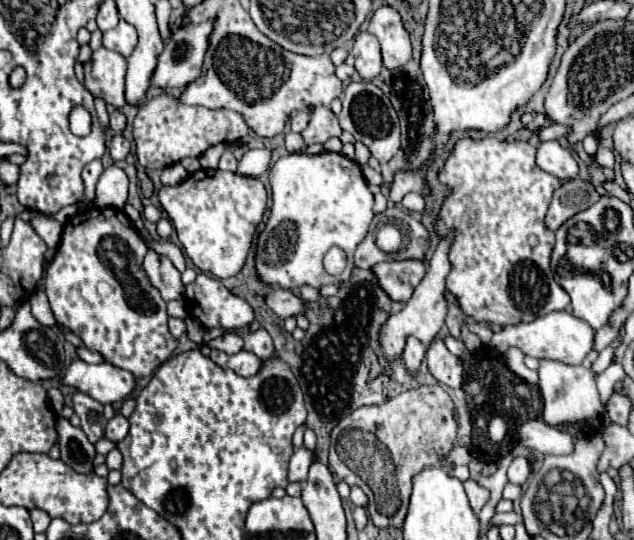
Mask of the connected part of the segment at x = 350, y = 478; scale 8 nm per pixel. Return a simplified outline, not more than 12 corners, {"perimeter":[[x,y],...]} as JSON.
{"perimeter":[[331,445],[329,465],[337,477],[347,485],[361,487],[368,497],[371,489],[339,459],[335,447]]}

